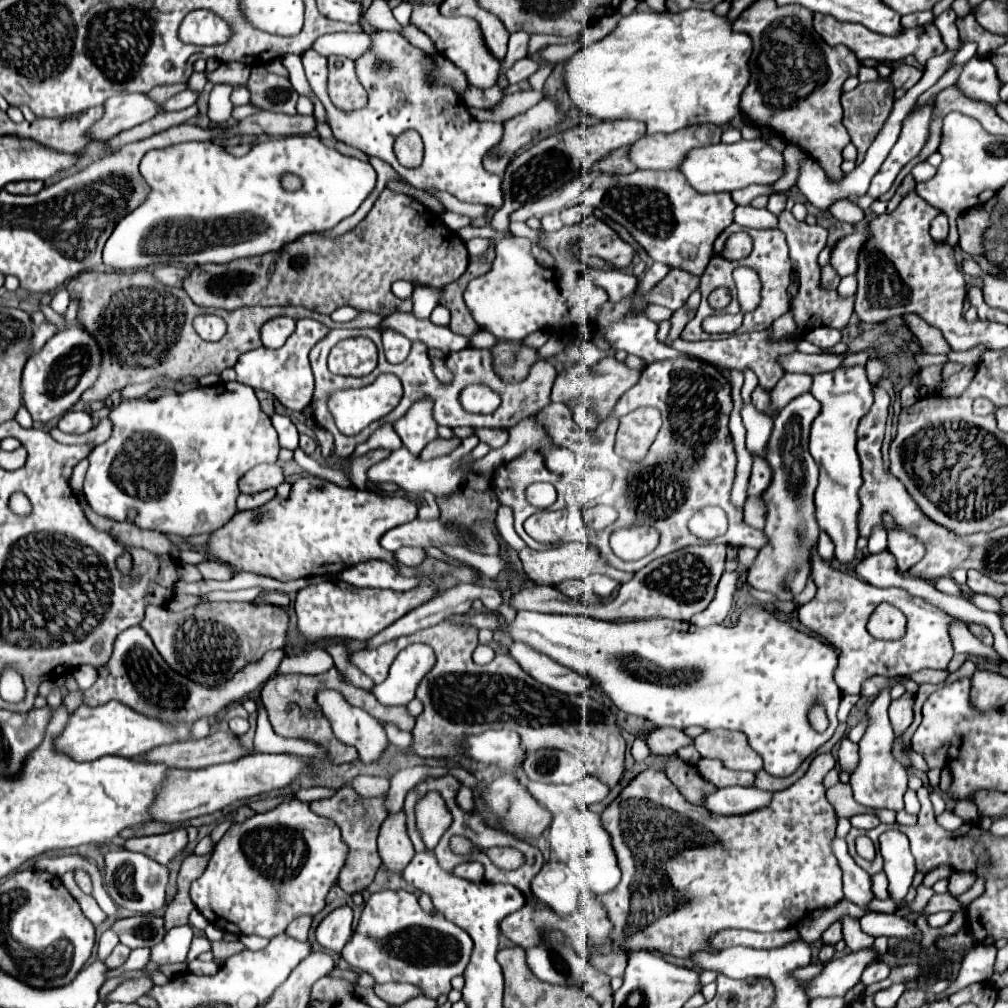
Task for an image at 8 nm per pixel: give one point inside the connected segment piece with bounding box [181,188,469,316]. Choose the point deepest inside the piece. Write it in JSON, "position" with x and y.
{"position":[399,239]}

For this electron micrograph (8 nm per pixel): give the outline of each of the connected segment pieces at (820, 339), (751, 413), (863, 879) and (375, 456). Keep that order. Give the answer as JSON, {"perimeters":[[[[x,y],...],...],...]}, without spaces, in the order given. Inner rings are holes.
{"perimeters":[[[[813,328],[805,334],[805,340],[819,346],[821,350],[829,350],[831,346],[835,346],[841,340],[841,332],[835,328]]],[[[747,402],[741,404],[741,418],[747,428],[747,450],[763,456],[765,444],[769,440],[769,432],[773,428],[773,420],[763,416],[761,412],[757,412],[755,406],[747,404]]],[[[835,836],[831,842],[831,852],[835,854],[835,858],[839,860],[839,866],[843,870],[843,892],[845,898],[859,904],[859,906],[867,906],[867,902],[873,898],[871,892],[871,876],[855,864],[855,860],[849,856],[847,852],[847,844],[843,838]]],[[[373,450],[373,452],[365,454],[365,456],[351,456],[349,466],[347,466],[349,468],[347,474],[349,474],[353,486],[365,490],[365,484],[367,484],[367,468],[373,466],[373,464],[377,464],[379,460],[387,458],[387,454],[389,452],[385,452],[385,450]]]]}

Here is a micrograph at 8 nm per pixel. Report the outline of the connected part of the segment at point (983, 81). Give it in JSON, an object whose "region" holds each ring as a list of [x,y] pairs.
{"region":[[[973,56],[959,74],[955,86],[973,100],[985,100],[989,104],[999,102],[999,80],[995,78],[995,68],[989,60],[981,60]]]}

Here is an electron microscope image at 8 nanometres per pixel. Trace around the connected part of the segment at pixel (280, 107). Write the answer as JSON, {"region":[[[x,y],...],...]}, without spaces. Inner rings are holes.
{"region":[[[253,66],[245,86],[251,94],[251,106],[269,112],[283,112],[283,114],[297,112],[295,104],[299,94],[291,86],[289,78],[277,76],[269,72],[265,66]]]}

